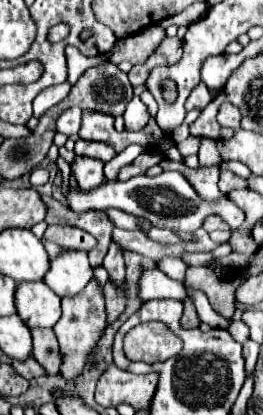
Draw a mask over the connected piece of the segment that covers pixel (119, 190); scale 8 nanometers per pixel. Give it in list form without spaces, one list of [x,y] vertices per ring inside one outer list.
[[[164,171],[158,177],[146,177],[138,175],[128,181],[106,181],[102,187],[94,189],[92,193],[80,191],[72,193],[68,191],[68,203],[74,211],[88,211],[88,209],[106,209],[106,207],[116,207],[120,211],[126,211],[130,215],[146,217],[154,227],[160,229],[170,229],[170,231],[188,231],[194,233],[206,219],[206,215],[216,213],[220,215],[230,229],[238,229],[244,221],[244,211],[236,207],[228,197],[222,197],[216,203],[206,203],[200,197],[196,197],[196,191],[188,185],[188,181],[178,173],[178,171]]]

